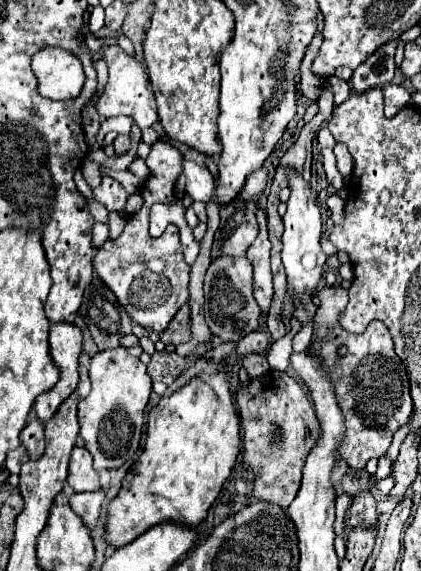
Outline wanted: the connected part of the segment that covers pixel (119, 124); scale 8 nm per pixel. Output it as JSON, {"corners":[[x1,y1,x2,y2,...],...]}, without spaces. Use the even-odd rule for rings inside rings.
{"corners":[[114,117,114,119,106,119,106,121,102,123,102,127,98,129,96,139,98,139,98,141,102,141,102,139,104,139,104,135,106,135,108,131,130,133,130,127,132,127,132,125,134,125,134,119,132,119,132,117]]}

